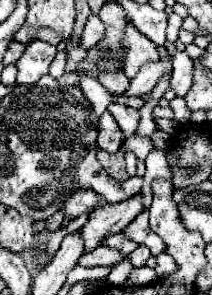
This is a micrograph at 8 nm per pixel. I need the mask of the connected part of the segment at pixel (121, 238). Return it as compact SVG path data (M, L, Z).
M115 234L113 238L107 238L103 244L105 244L105 246L111 246L111 248L115 248L115 250L119 250L119 252L123 252L125 256L129 256L129 254L139 246L137 242L129 240L125 234Z

